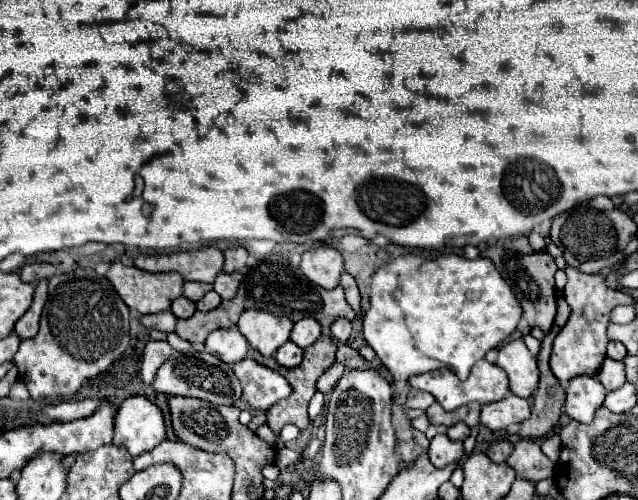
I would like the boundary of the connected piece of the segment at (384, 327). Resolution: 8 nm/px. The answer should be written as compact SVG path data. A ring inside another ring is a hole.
M410 253L396 257L372 275L370 309L364 315L364 339L392 373L392 427L396 431L400 467L410 467L420 457L404 409L410 389L408 379L448 367L460 381L466 381L474 363L516 331L520 317L520 301L486 257L470 261L454 253L438 257Z

